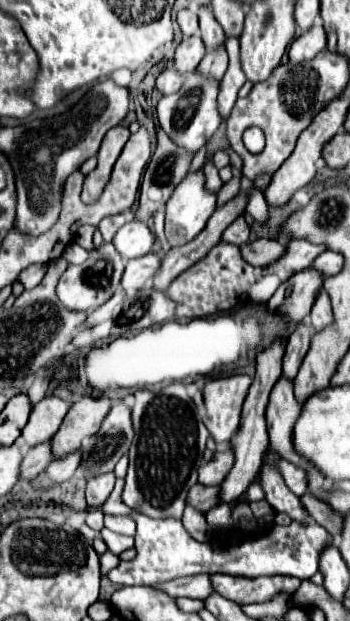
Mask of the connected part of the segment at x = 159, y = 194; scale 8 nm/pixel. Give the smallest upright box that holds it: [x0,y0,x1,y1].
[137,127,191,221]

